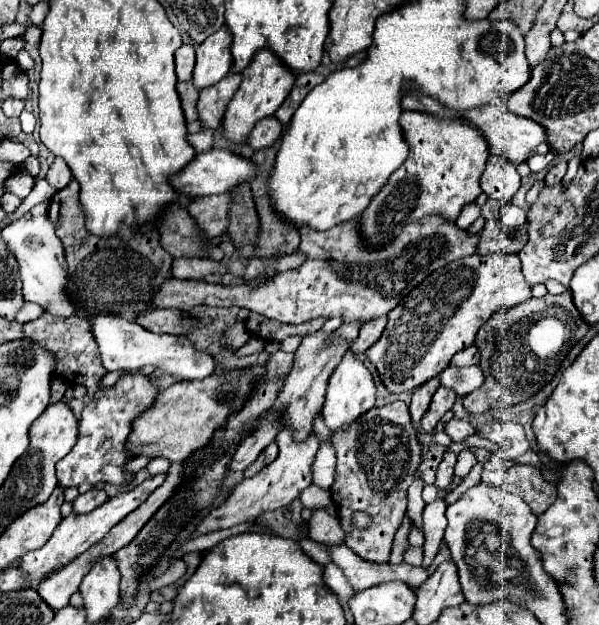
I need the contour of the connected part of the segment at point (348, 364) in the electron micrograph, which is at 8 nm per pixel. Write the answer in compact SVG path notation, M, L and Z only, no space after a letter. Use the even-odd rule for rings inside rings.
M348 349L346 355L342 357L340 365L332 371L332 375L328 379L326 403L324 403L324 409L322 409L324 421L326 421L328 429L334 433L340 427L352 423L362 413L366 413L370 407L374 407L374 403L376 403L376 383L374 383L374 377L372 377L370 369Z

